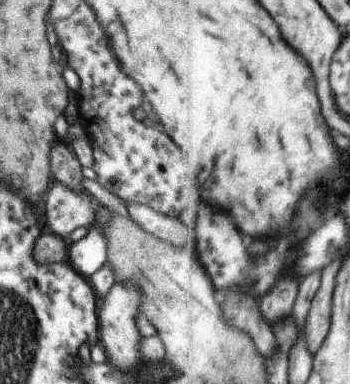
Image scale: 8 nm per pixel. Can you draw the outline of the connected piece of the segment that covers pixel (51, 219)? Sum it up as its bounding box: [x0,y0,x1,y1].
[45,183,103,239]

